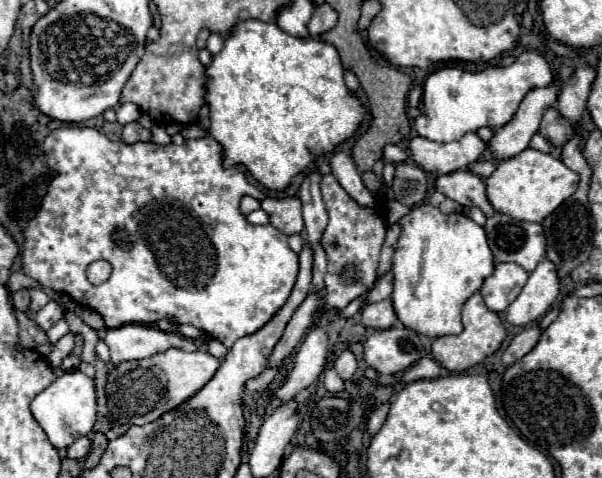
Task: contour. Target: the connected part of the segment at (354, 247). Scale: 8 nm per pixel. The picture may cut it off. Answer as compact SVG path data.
M327 174L321 180L321 194L323 202L329 214L329 224L323 232L321 246L327 252L327 274L325 274L325 286L327 286L327 306L343 310L349 302L363 296L367 290L373 288L377 280L377 266L379 266L379 254L385 242L385 224L383 224L383 208L385 200L373 210L359 208L351 196L341 188L341 184L335 180L333 174Z

